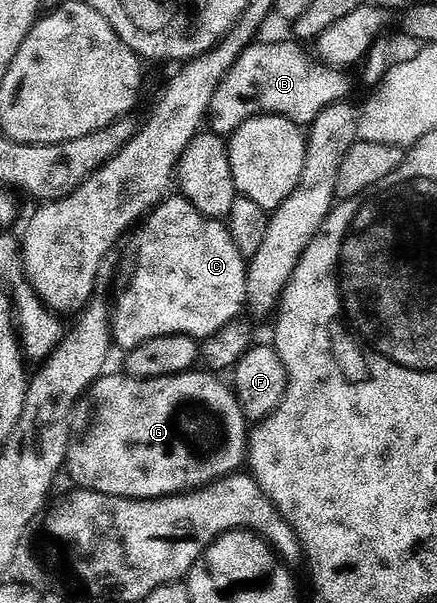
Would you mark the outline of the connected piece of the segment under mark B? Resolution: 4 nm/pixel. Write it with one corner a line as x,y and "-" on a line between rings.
257,41
241,54
239,61
235,61
235,65
226,73
209,106
207,123
208,126
213,126
210,127
212,134
232,136
248,119
262,113
281,115
292,123
308,125
315,121
315,117
319,117
319,113
323,113
323,109
327,109
332,103
342,102
348,96
345,94
349,91
349,83
341,76
344,74
340,70
311,63
296,46
301,48
293,41

